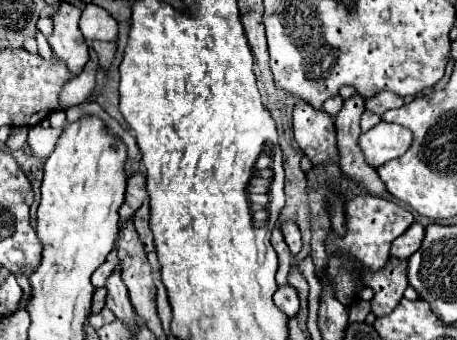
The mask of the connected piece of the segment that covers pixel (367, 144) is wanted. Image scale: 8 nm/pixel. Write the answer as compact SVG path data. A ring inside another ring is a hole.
M380 121L374 129L360 135L360 147L370 167L380 167L386 161L402 157L410 145L412 131L396 123Z

